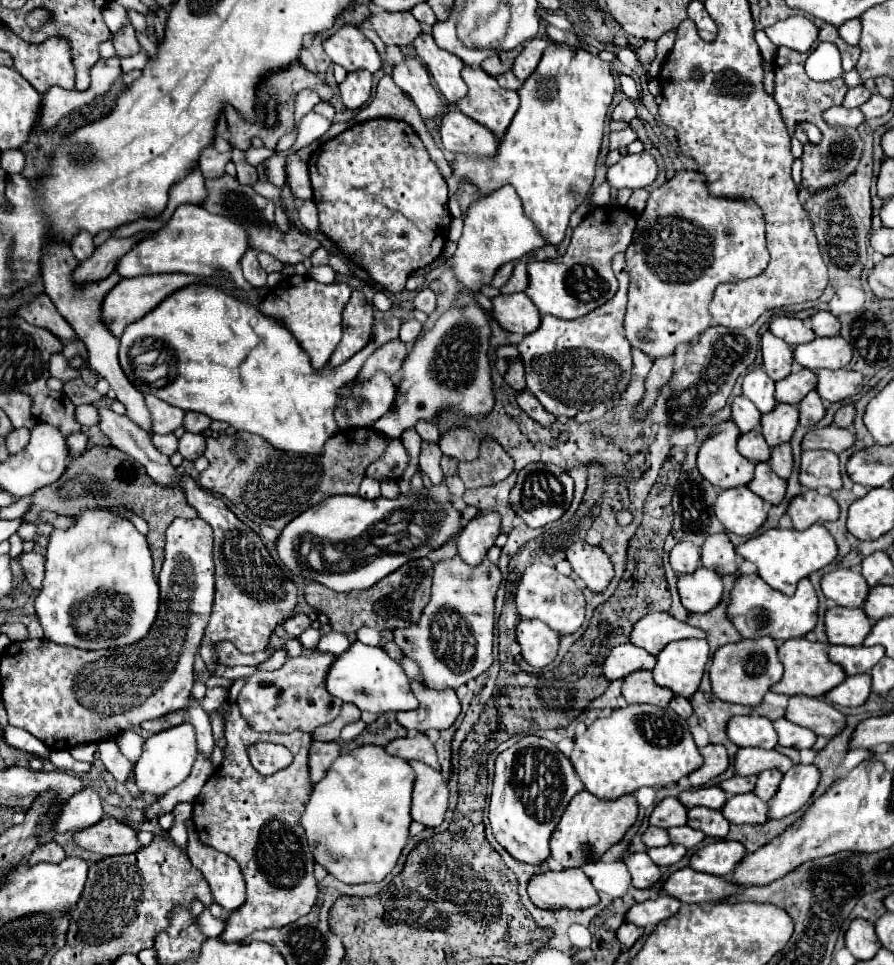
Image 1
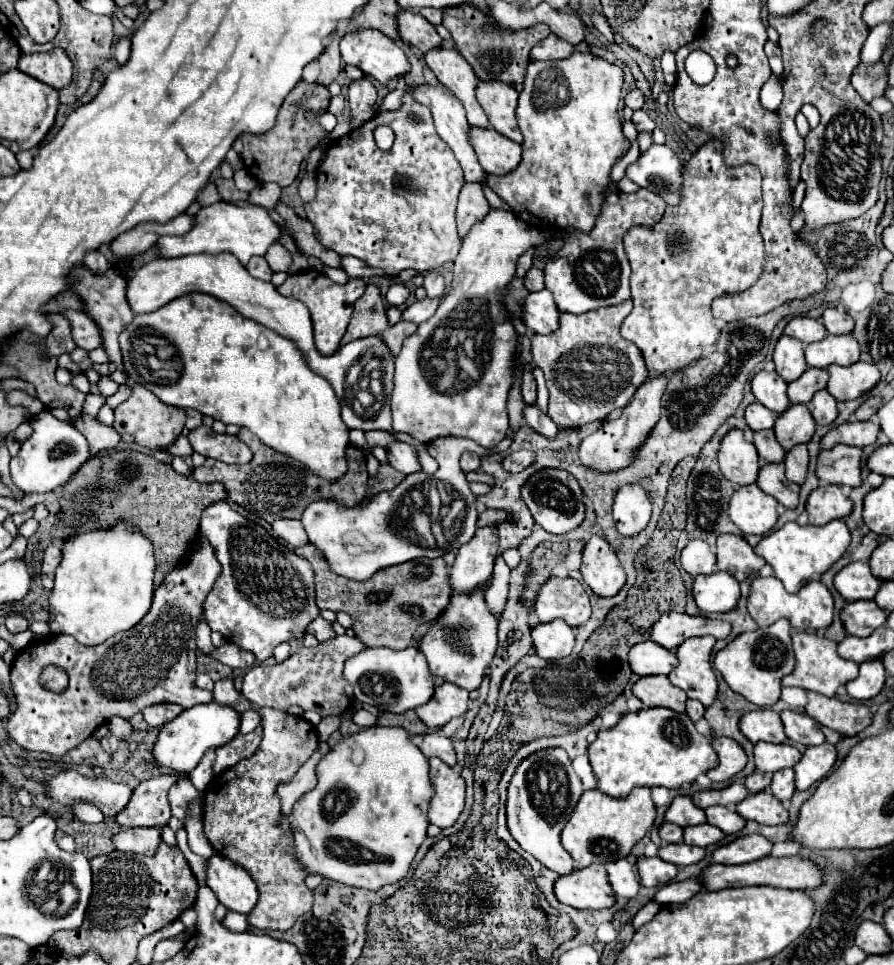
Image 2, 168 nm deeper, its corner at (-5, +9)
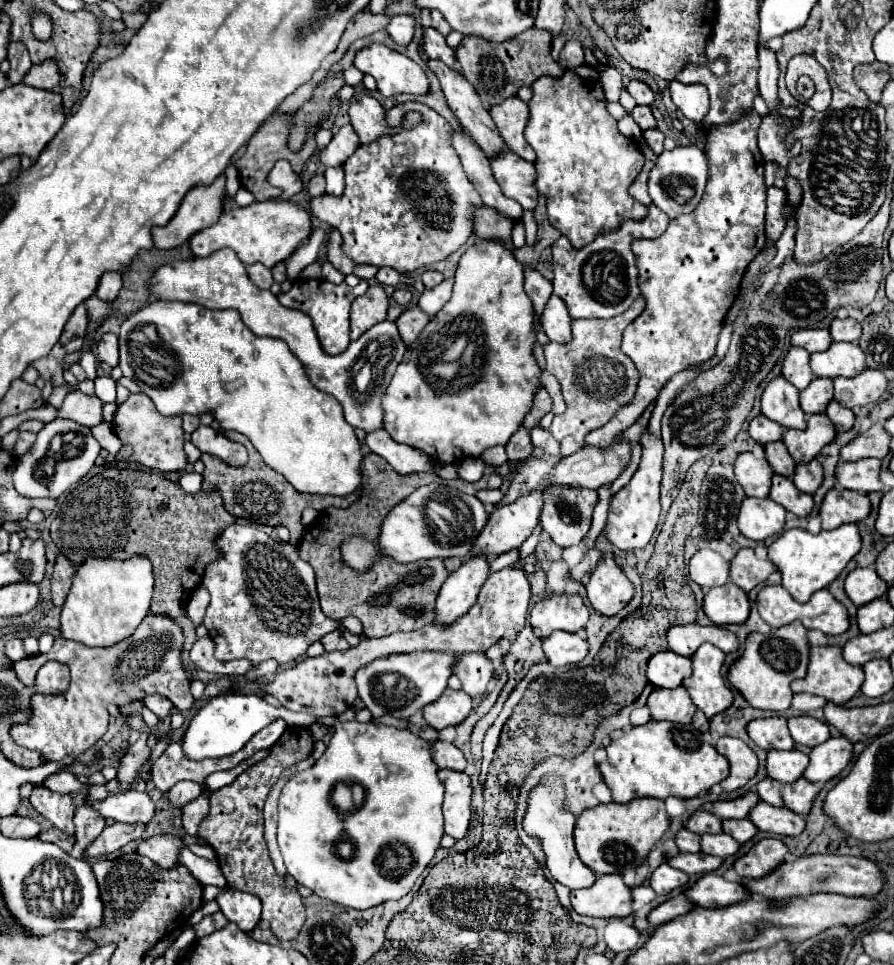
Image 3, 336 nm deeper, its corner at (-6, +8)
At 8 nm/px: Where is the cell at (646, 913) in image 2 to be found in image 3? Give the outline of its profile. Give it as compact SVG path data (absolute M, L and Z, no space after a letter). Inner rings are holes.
M677 895L677 897L673 897L673 899L657 905L657 907L647 915L647 921L649 921L653 927L655 927L655 925L663 925L663 923L667 923L669 919L675 919L675 917L683 915L683 913L689 911L691 907L693 907L693 903L685 901L683 895Z

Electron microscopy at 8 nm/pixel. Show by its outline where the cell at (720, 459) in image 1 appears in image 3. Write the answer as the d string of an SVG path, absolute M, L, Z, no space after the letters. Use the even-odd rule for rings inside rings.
M739 453L735 459L735 479L751 497L767 497L773 469L753 453Z

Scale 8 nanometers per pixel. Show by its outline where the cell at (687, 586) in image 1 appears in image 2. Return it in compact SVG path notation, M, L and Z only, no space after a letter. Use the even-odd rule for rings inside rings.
M728 572L694 578L694 600L704 614L722 614L736 608L740 600L740 584Z

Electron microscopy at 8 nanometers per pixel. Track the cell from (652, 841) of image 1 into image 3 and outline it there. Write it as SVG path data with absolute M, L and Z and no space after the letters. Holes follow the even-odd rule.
M681 829L675 837L675 843L679 847L679 851L683 853L697 853L699 851L699 835L687 831L687 829Z

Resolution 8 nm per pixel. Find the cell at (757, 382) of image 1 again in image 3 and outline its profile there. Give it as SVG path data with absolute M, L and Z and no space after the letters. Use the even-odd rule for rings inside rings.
M775 377L767 383L761 395L761 411L765 417L787 429L805 427L805 413L799 407L799 389L783 377Z

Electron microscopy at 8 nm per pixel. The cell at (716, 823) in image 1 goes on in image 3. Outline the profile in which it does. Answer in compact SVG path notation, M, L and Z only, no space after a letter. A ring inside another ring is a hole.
M747 817L745 819L723 819L723 831L729 833L735 841L745 843L757 833L757 827Z

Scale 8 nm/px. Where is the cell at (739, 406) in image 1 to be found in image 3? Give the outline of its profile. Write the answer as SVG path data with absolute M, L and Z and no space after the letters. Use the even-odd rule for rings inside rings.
M757 415L755 419L749 421L749 435L751 435L757 443L765 445L765 443L769 443L769 441L779 441L781 435L783 435L783 427L779 427L779 425L773 423L771 419L767 419L765 415Z

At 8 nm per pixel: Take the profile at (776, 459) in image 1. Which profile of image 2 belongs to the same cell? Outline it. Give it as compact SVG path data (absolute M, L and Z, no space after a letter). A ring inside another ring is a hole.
M798 444L794 450L790 450L786 454L784 466L786 466L786 478L790 482L804 484L806 472L808 472L808 450L806 450L806 446Z

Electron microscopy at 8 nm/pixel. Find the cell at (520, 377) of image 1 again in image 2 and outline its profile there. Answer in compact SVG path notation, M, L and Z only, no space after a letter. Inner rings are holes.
M524 372L522 376L522 396L526 404L534 404L536 402L536 380L532 376L532 372Z

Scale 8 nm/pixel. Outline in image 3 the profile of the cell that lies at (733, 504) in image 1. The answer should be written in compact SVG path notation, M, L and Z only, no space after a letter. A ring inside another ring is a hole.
M745 497L737 515L737 525L745 537L763 541L765 537L783 531L785 509L781 505L775 505L775 501L771 501L769 497Z

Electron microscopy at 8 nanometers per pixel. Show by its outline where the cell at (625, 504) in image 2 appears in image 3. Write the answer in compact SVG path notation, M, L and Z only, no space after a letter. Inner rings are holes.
M643 431L641 445L643 445L643 457L641 457L639 469L635 471L631 481L619 493L613 495L611 505L609 505L607 525L605 525L609 541L623 551L639 549L649 543L649 539L657 527L657 519L659 519L659 511L661 511L659 481L661 481L661 463L663 463L663 443L661 443L661 439L649 435L649 431Z

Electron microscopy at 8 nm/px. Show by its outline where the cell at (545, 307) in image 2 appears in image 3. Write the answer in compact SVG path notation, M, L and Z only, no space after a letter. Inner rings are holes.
M551 295L543 313L541 313L541 327L545 335L555 343L571 341L571 317L567 313L567 307L559 297Z

